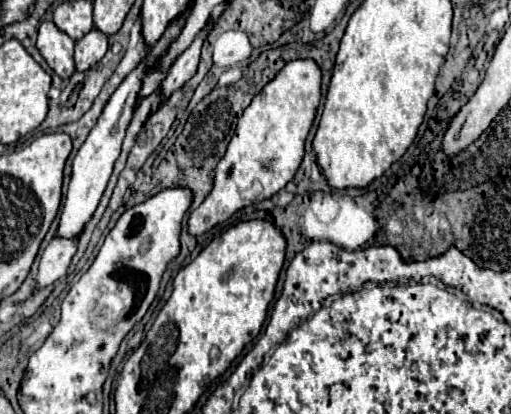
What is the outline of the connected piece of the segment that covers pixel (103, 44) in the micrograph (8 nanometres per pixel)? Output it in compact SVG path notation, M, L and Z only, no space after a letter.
M93 28L89 34L85 34L79 42L75 42L75 68L79 72L89 70L93 64L97 64L109 48L107 36Z

